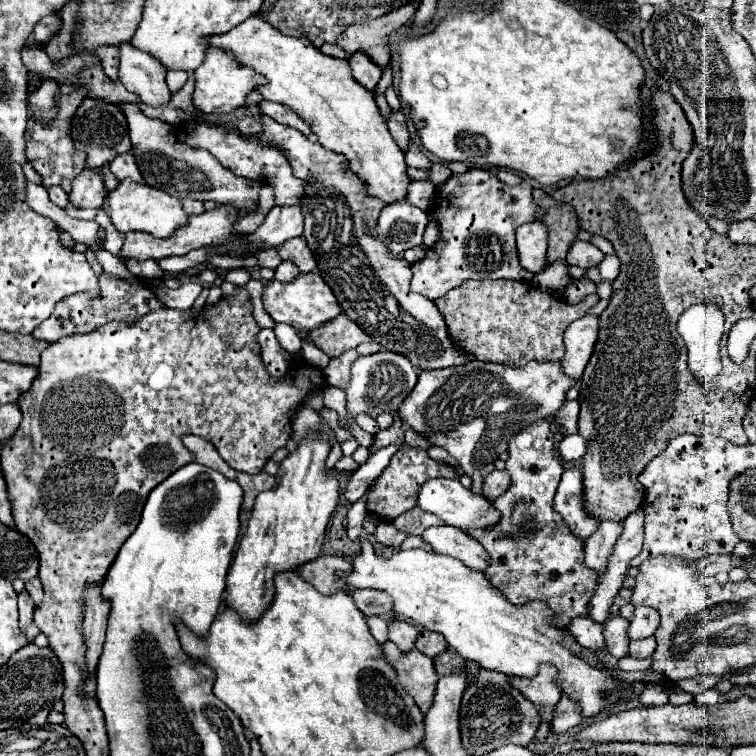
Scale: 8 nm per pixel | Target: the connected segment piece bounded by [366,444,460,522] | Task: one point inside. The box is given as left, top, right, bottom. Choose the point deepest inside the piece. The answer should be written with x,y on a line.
395,492

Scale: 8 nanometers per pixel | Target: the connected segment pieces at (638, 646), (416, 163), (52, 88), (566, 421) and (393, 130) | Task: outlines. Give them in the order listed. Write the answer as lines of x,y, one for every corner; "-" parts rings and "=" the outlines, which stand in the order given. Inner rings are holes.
654,636
644,638
644,640
634,640
634,642
630,642
630,656
632,658
648,658
654,654
654,648
656,648
=
410,141
409,150
405,155
405,162
408,167
413,168
430,168
430,160
424,156
424,152
420,150
420,146
416,146
416,144
=
44,80
44,84
28,94
28,108
36,118
42,118
44,122
54,116
54,96
60,94
60,88
54,80
=
566,400
562,404
562,408
552,416
552,420
558,426
560,434
568,436
568,434
576,434
578,432
578,412
580,412
578,400
=
392,110
388,114
388,128
390,128
390,134
392,138
396,140
396,144
406,152
408,150
408,126
406,126
406,120
404,120
404,114
402,110

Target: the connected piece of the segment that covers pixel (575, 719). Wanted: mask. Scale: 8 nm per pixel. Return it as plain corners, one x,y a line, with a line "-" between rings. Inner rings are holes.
562,696
560,702
556,704
554,710
554,720
552,720
552,732
554,734
564,734
576,726
580,726
582,714
578,710
578,704
570,700
568,696

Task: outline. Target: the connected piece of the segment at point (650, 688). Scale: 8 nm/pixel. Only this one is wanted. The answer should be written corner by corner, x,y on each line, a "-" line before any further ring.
648,683
640,695
644,706
662,706
669,700
669,690
659,684

